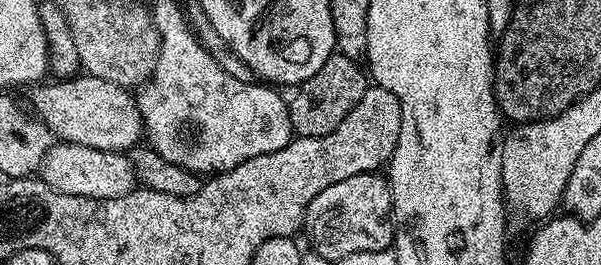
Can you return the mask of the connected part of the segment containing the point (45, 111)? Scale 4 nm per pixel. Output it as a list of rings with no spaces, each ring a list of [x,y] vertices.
[[[83,72],[63,81],[32,84],[26,87],[25,94],[26,105],[33,111],[34,117],[43,119],[58,141],[127,152],[132,146],[140,145],[144,137],[143,117],[136,95],[128,87],[118,86],[109,80]]]

